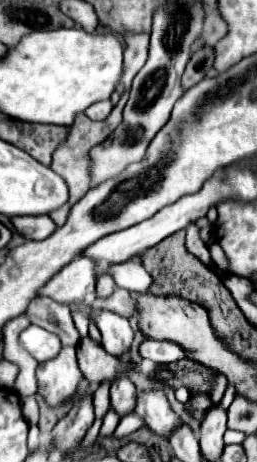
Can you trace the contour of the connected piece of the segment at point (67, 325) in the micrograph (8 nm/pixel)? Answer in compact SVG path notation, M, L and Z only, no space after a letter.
M33 298L27 308L27 314L29 314L31 324L57 334L63 346L79 344L79 332L71 320L69 306L57 304L49 298Z

